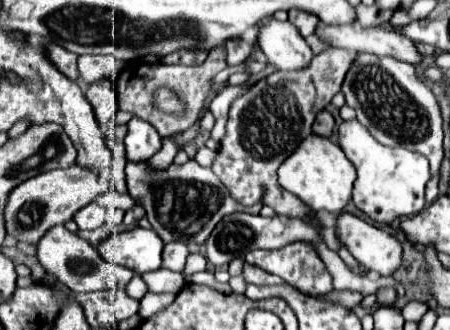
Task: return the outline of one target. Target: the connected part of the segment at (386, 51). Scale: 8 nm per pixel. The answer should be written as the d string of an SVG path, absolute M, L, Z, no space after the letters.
M353 24L327 26L319 34L319 38L329 46L349 48L355 52L369 52L375 56L391 56L413 66L419 66L423 60L423 54L417 50L413 40L381 28L359 28Z

